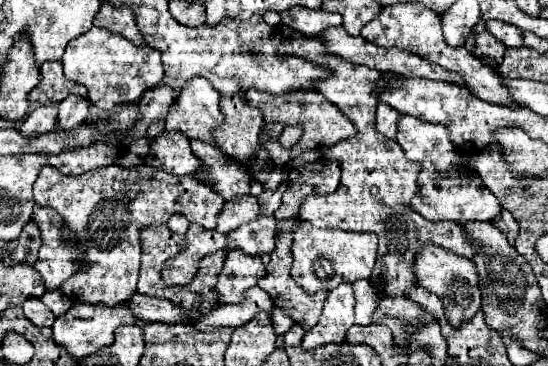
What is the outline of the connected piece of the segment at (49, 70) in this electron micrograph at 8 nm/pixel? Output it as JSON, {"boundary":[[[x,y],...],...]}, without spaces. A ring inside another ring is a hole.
{"boundary":[[[47,61],[41,65],[41,83],[33,93],[29,95],[29,101],[33,105],[45,105],[45,103],[61,103],[69,95],[79,95],[87,99],[87,89],[83,85],[77,85],[69,81],[63,75],[61,61]]]}

